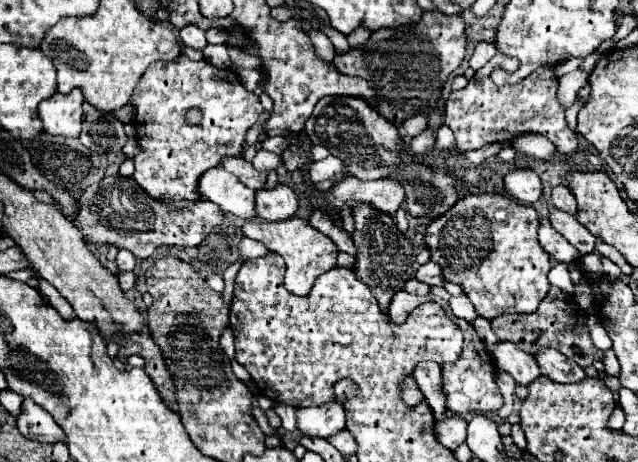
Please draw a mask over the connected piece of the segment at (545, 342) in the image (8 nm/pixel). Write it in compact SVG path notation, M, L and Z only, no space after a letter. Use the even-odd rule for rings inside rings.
M551 286L536 313L500 315L500 317L492 319L492 331L496 333L496 337L500 341L512 341L518 349L522 349L526 353L536 353L542 347L554 347L560 353L564 353L566 357L578 361L580 367L588 367L594 361L600 361L604 355L600 349L596 349L592 345L592 339L590 339L588 327L586 327L586 317L580 311L580 307L576 305L576 301L572 299L572 295L555 286Z

